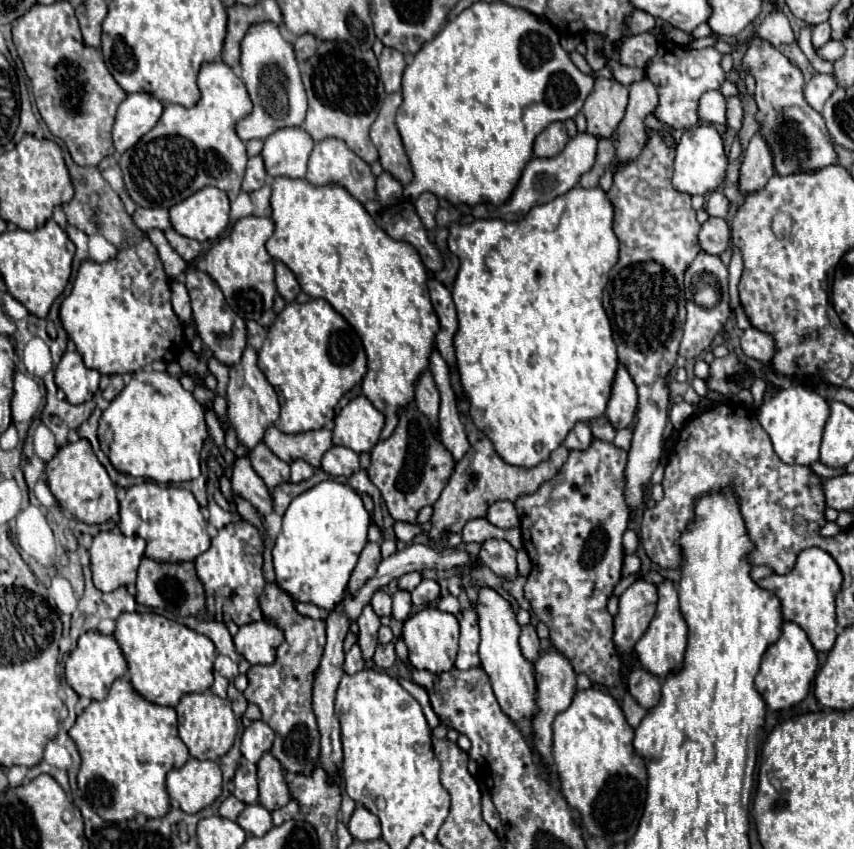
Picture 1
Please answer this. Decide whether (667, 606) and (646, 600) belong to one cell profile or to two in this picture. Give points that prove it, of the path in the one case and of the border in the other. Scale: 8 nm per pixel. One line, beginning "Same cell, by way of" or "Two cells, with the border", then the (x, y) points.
Two cells, with the border (634, 654), (636, 642), (644, 635), (652, 618), (655, 616), (658, 603), (657, 586)

